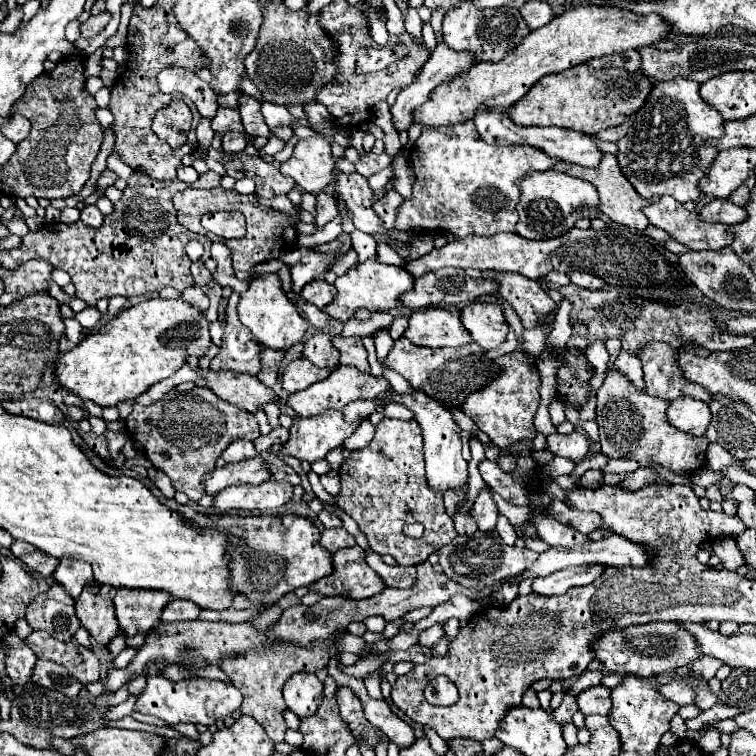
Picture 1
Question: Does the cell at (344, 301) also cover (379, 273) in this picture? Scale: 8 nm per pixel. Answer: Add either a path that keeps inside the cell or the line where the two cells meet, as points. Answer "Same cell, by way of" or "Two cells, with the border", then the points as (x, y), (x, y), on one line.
Same cell, by way of (362, 288)

